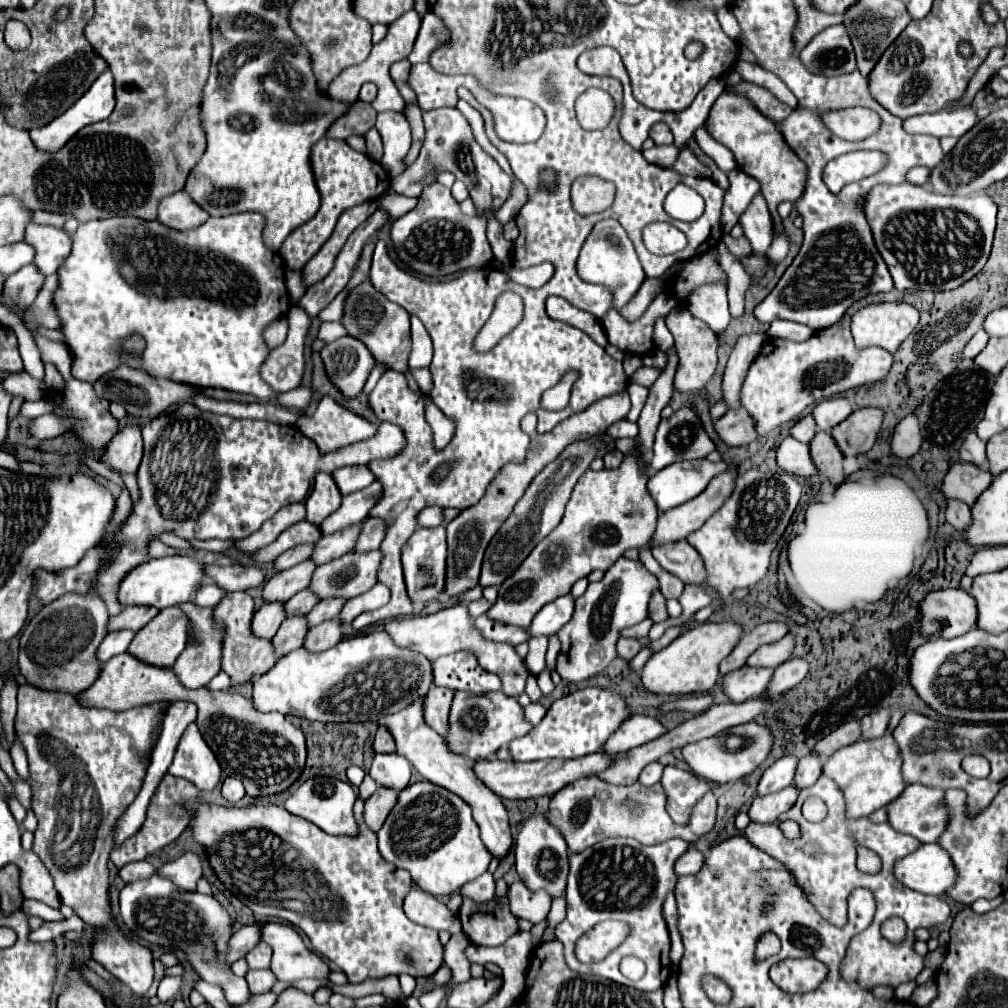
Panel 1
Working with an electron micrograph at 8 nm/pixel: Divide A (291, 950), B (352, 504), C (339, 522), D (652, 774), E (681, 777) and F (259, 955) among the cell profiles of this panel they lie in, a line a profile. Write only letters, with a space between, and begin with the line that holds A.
A
B C
D
E
F

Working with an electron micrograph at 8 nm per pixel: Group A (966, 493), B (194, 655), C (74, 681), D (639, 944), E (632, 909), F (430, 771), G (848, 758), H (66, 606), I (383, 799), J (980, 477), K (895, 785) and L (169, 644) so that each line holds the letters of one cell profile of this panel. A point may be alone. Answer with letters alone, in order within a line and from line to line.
A J
B
C H
D E
F
G K
I
L

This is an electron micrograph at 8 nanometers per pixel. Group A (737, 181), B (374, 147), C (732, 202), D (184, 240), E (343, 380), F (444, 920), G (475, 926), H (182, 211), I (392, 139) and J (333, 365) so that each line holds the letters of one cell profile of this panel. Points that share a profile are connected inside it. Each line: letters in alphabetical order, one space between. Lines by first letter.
A C
B
D
E J
F
G
H
I

